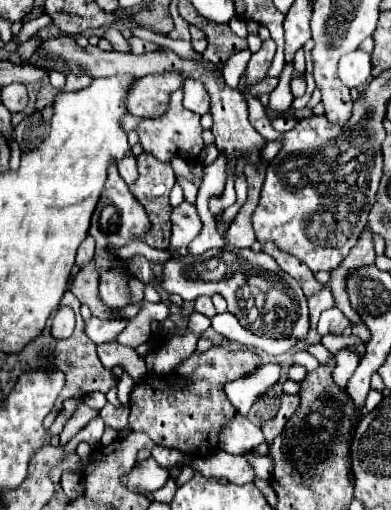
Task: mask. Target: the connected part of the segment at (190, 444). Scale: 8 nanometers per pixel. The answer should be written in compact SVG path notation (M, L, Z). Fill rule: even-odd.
M212 346L200 356L200 364L188 380L192 384L188 384L186 390L176 390L172 384L168 384L168 380L162 380L158 376L144 376L130 396L128 426L134 432L148 434L150 440L158 446L176 448L194 458L208 456L218 450L216 444L220 428L226 424L226 420L230 420L230 416L236 414L234 406L222 392L222 384L242 378L258 366L260 358L250 350L230 352L226 348Z

